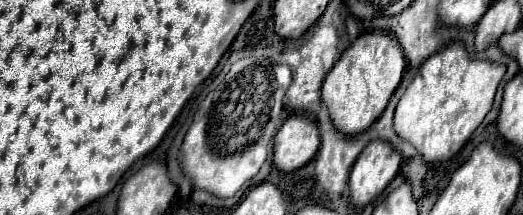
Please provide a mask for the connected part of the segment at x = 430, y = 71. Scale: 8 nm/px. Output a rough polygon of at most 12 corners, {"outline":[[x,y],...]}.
{"outline":[[459,43],[419,67],[397,135],[453,159],[489,113],[503,65]]}

